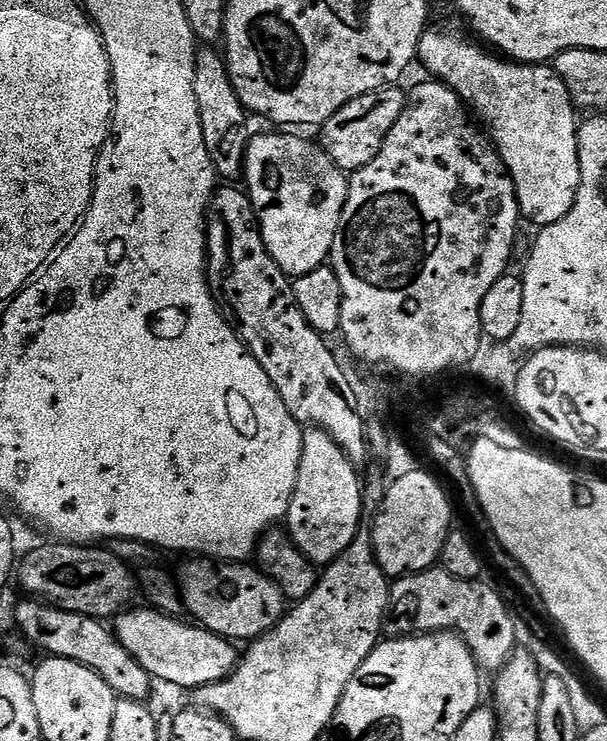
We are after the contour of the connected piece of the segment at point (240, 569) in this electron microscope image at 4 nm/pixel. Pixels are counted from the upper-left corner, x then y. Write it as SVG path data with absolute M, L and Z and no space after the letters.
M188 558L180 569L175 569L176 585L180 587L180 597L185 611L197 625L209 628L214 634L233 642L251 642L264 636L280 623L286 614L286 597L276 581L259 567L251 568L248 562L221 562L211 558Z

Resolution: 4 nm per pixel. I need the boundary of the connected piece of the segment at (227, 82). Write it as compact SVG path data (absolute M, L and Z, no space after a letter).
M197 47L194 62L194 102L198 102L200 107L202 138L206 142L206 154L210 154L210 162L217 177L224 182L239 181L244 175L244 159L250 139L250 116L234 90L228 73L228 61L215 47Z

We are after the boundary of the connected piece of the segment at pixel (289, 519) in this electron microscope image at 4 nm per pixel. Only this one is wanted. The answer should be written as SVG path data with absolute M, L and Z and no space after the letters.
M315 426L309 427L304 433L304 445L302 446L302 458L300 459L300 465L298 466L298 478L296 479L296 485L292 491L292 496L290 497L290 506L288 507L288 514L286 517L286 527L287 535L290 537L293 544L300 553L307 558L307 560L312 561L313 565L316 566L327 566L332 563L332 561L337 560L339 556L349 548L353 542L356 540L356 535L362 531L362 524L360 524L360 516L365 515L364 511L364 498L362 495L362 476L358 473L357 465L352 463L352 459L344 453L342 449L332 441L330 434L328 432L323 432L320 428Z

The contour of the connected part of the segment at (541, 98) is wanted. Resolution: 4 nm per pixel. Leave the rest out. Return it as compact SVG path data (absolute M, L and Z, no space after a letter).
M429 27L420 40L419 63L424 63L429 77L435 78L447 88L453 88L482 121L512 176L521 217L535 226L558 222L558 218L566 218L570 206L574 206L580 185L580 159L576 141L578 109L572 102L568 87L564 85L564 77L548 64L517 64L514 60L493 54L487 47L472 40L467 40L460 28Z

